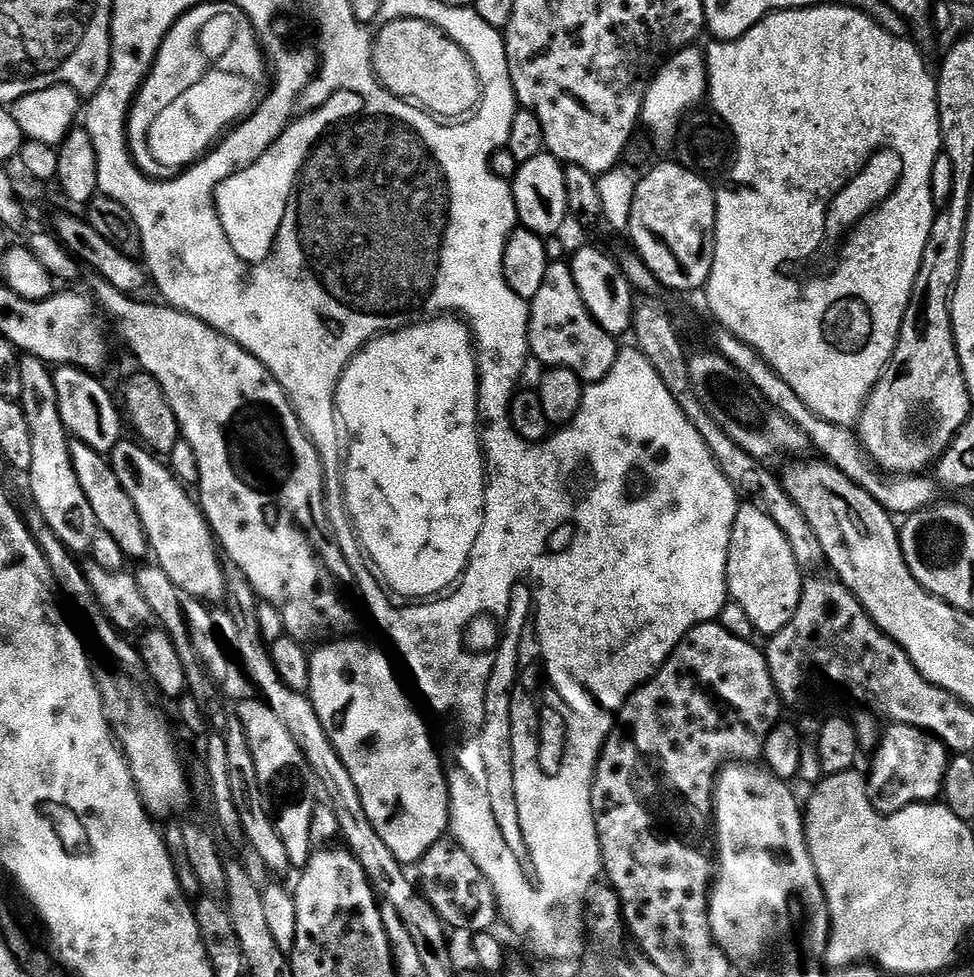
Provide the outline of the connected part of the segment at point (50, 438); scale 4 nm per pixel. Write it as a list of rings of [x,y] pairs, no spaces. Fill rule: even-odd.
[[[26,358],[21,361],[24,394],[22,407],[32,431],[32,457],[29,460],[28,484],[38,506],[37,511],[54,530],[58,542],[78,556],[93,555],[98,549],[113,545],[112,535],[101,526],[91,500],[80,482],[72,462],[70,433],[64,427],[58,410],[58,394],[52,377],[53,369],[42,360]]]

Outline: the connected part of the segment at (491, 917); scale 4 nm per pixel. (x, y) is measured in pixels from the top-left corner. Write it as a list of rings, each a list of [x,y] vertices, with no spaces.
[[[441,843],[434,845],[418,865],[428,878],[428,896],[438,906],[436,912],[450,928],[465,927],[468,922],[466,918],[478,914],[478,918],[470,922],[471,929],[476,932],[491,931],[500,918],[500,894],[497,883],[468,848],[452,846],[452,849],[448,850],[444,847]]]

